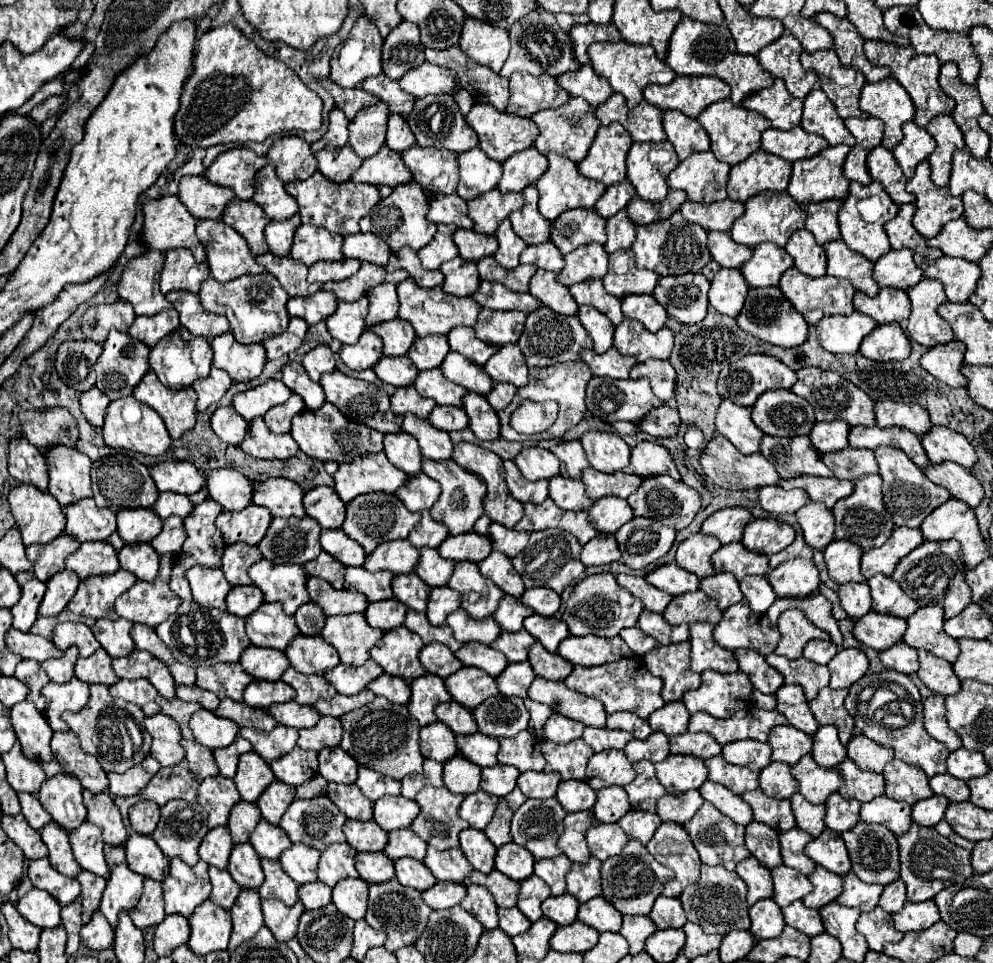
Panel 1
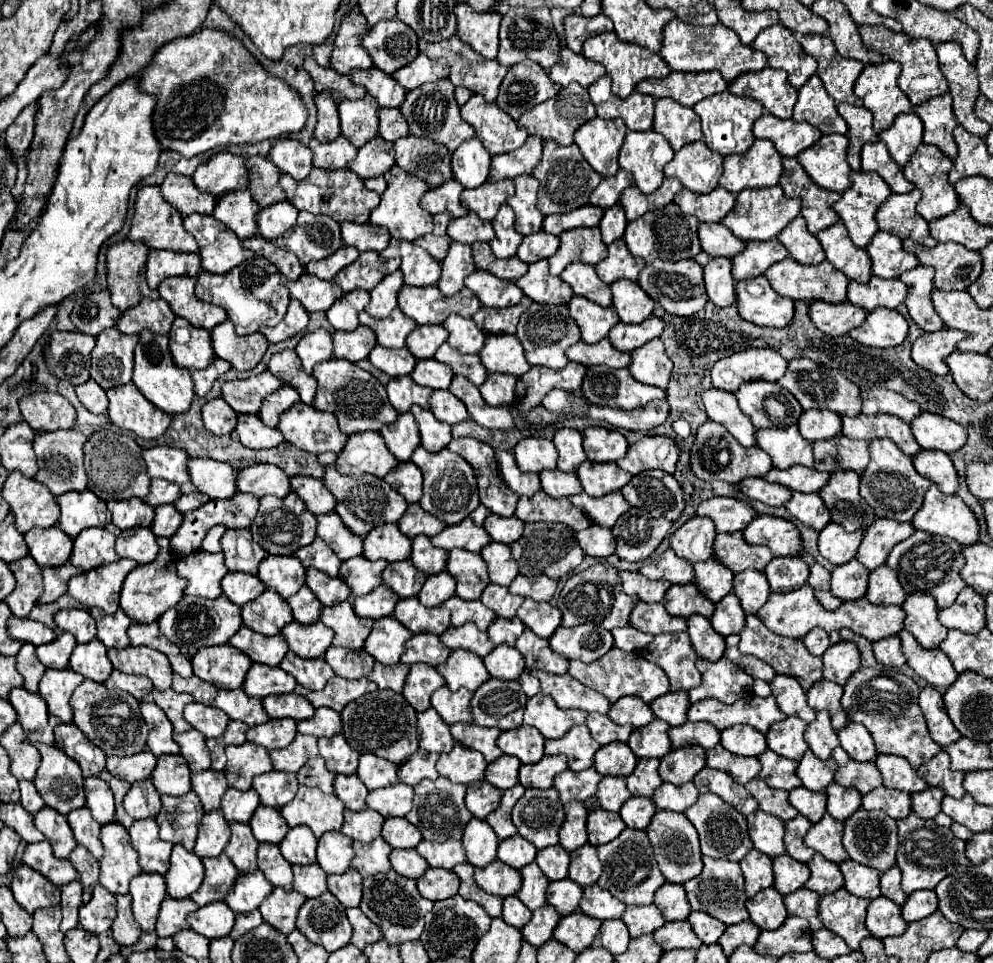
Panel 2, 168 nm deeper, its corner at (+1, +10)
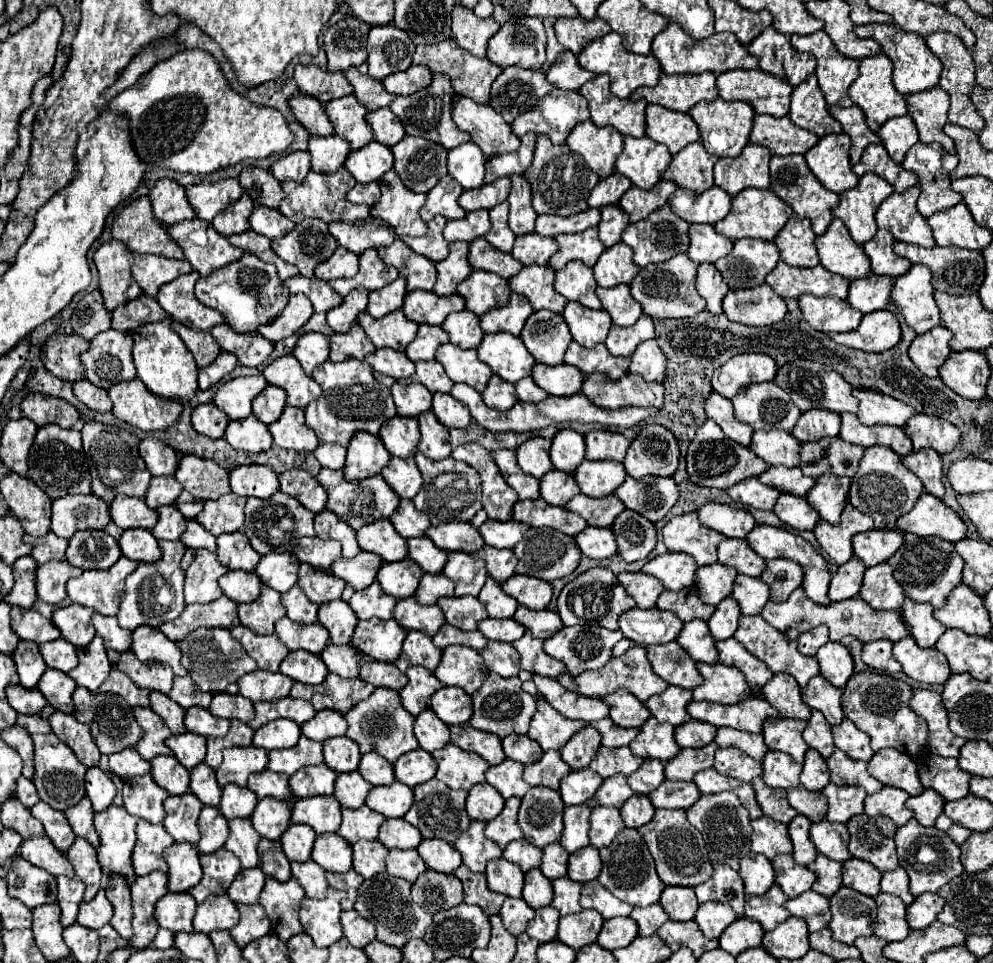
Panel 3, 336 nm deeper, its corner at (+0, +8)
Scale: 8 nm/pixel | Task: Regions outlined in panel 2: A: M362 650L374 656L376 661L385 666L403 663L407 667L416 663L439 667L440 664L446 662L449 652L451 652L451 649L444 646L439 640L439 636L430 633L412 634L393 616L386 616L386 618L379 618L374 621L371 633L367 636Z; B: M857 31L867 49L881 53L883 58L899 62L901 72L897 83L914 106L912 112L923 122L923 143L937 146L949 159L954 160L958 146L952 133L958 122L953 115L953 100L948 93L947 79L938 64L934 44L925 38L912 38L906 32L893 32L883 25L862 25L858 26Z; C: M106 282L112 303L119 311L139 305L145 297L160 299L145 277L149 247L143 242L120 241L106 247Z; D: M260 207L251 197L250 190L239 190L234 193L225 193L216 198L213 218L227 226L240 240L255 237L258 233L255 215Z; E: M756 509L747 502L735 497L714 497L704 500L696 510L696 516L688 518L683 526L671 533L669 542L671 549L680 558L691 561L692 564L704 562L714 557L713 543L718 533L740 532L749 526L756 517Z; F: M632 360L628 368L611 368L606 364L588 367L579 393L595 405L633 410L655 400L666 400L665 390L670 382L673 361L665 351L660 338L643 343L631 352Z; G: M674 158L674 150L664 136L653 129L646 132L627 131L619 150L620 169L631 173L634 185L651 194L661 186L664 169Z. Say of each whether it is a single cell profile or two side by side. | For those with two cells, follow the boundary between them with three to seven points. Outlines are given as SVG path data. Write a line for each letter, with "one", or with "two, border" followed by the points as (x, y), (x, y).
A: two, border (413, 634), (404, 643), (404, 649), (399, 658), (400, 662)
B: two, border (947, 93), (940, 93), (937, 96), (929, 97), (914, 106)
C: one
D: one
E: two, border (696, 515), (707, 517), (714, 524), (717, 533)
F: two, border (628, 368), (628, 371), (638, 381), (656, 385), (664, 391)
G: one

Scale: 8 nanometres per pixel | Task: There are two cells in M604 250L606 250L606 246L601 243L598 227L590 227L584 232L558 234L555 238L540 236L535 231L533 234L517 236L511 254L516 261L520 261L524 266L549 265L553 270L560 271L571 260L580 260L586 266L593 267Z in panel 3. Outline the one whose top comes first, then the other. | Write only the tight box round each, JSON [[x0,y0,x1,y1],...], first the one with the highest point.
[[549,227,606,271],[512,234,559,266]]

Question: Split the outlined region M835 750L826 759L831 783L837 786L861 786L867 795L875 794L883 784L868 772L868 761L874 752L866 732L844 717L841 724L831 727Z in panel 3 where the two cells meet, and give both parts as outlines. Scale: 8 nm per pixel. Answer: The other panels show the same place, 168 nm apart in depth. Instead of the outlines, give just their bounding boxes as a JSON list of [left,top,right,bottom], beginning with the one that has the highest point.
[[831,717,874,763],[826,748,883,795]]

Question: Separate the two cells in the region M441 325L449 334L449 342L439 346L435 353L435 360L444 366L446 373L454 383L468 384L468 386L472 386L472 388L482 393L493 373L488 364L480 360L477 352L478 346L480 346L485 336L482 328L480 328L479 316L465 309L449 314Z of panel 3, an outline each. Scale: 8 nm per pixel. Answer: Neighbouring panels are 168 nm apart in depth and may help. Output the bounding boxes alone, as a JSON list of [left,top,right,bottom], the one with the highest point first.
[[441,309,485,349],[435,342,493,393]]

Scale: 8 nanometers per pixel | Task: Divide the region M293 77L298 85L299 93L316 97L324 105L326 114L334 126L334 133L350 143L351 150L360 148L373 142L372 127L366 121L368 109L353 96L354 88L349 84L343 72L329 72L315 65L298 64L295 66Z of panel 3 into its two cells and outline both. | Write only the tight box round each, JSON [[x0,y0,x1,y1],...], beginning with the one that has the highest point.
[[293,64,354,105],[324,96,373,150]]

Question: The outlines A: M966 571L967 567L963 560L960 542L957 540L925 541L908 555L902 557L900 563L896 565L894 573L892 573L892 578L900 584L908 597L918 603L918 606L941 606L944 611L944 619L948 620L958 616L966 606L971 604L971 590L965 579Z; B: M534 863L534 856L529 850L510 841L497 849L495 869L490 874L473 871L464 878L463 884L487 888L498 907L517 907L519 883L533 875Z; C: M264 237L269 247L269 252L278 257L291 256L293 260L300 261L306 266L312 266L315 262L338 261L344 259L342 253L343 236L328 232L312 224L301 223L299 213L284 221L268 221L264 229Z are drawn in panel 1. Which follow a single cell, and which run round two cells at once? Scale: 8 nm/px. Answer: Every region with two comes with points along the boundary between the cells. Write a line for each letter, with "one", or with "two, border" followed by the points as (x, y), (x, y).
A: one
B: two, border (495, 869), (507, 875), (519, 882)
C: two, border (301, 223), (295, 230), (289, 254)

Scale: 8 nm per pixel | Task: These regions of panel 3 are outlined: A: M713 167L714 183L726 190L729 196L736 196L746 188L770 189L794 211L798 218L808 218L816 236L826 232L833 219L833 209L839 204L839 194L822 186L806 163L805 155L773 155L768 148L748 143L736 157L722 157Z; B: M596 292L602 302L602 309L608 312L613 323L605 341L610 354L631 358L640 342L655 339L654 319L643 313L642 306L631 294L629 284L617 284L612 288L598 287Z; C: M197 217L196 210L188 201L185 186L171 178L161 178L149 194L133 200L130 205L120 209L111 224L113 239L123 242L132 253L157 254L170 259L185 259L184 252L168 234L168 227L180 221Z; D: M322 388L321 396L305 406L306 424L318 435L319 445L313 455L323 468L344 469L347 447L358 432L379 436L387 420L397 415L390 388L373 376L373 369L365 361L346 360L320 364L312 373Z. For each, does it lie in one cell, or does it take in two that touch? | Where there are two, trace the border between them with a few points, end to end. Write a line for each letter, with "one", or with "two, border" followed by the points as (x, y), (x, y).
A: two, border (773, 155), (769, 159), (768, 165), (770, 188)
B: two, border (642, 312), (639, 318), (629, 326), (613, 325)
C: two, border (147, 195), (153, 213), (169, 226)
D: two, border (319, 443), (337, 443), (346, 448)

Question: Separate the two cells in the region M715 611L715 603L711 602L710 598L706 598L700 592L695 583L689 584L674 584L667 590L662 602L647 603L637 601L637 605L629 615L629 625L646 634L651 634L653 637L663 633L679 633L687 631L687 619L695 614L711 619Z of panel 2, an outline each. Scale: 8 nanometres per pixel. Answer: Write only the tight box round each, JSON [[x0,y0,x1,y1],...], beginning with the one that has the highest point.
[[662,583,715,619],[629,601,687,637]]

